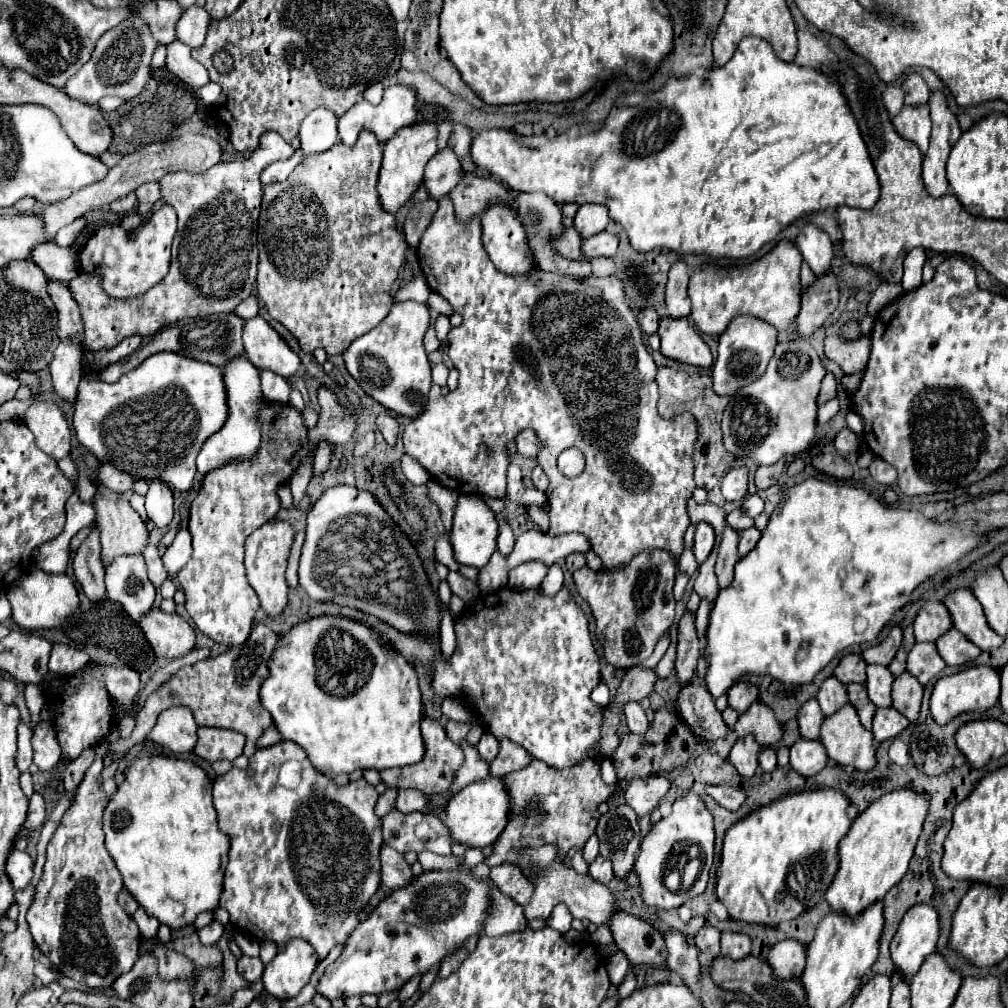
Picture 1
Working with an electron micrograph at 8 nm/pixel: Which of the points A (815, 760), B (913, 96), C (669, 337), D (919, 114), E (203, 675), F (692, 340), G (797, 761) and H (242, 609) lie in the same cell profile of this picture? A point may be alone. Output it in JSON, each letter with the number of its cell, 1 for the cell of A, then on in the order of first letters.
{"A":1,"B":2,"C":3,"D":4,"E":5,"F":3,"G":1,"H":6}

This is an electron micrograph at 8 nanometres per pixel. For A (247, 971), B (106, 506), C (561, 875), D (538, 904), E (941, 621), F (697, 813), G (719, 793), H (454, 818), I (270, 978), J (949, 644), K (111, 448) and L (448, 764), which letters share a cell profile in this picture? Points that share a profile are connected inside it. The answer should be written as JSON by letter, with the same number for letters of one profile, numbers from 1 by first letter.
{"A":1,"B":2,"C":3,"D":3,"E":4,"F":5,"G":6,"H":7,"I":8,"J":9,"K":10,"L":11}

